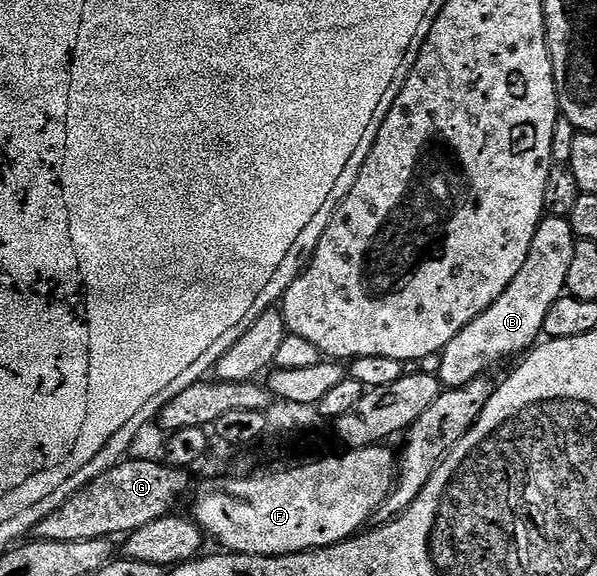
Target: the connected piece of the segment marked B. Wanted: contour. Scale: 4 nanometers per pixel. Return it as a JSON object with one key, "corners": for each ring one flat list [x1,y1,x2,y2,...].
{"corners":[[548,215,539,223,537,234,533,234,533,242,529,246,529,258,525,258,525,266,517,270,517,278,509,282,505,294,501,294,489,310,473,318,469,326,460,330,453,342,443,347,438,357,437,377,444,389,460,388,478,376,487,376,490,368,505,363,510,356,522,357,536,347,549,306,564,295,567,287,569,262,573,258,576,239,570,219]]}

